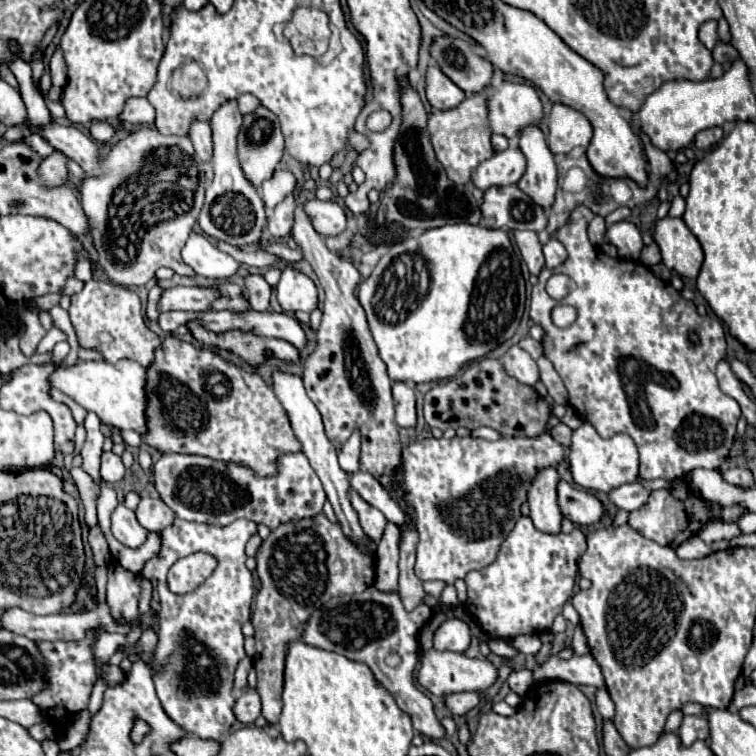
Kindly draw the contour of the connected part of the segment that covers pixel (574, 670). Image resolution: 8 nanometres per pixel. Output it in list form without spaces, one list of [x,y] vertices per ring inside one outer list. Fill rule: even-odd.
[[[575,655],[571,659],[549,657],[545,665],[533,671],[533,683],[541,683],[541,673],[545,681],[567,681],[573,685],[591,685],[595,689],[605,689],[603,673],[593,655]]]

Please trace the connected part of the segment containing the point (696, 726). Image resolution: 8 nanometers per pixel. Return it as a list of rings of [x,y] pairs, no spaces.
[[[685,715],[683,717],[683,723],[677,731],[681,743],[685,747],[693,745],[693,741],[707,741],[709,739],[709,731],[707,731],[707,721],[703,717],[697,717],[697,715]]]

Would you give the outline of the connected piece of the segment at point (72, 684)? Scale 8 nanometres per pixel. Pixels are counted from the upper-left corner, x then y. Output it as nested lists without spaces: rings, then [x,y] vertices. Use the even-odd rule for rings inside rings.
[[[89,629],[85,639],[81,641],[37,641],[37,649],[41,649],[41,655],[45,657],[45,689],[37,693],[37,697],[31,697],[31,701],[41,709],[41,711],[51,711],[57,707],[63,707],[69,717],[81,713],[87,709],[93,685],[97,681],[97,663],[93,657],[93,647],[97,643],[97,635]]]

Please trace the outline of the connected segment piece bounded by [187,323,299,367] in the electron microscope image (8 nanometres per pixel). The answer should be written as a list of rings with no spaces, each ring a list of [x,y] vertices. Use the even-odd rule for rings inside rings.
[[[189,323],[187,327],[201,343],[205,343],[209,347],[233,351],[237,357],[245,359],[253,367],[263,363],[263,359],[265,359],[263,353],[273,353],[275,357],[283,357],[287,361],[297,361],[299,359],[299,351],[293,345],[289,345],[287,341],[281,341],[281,339],[269,339],[269,337],[259,337],[259,335],[253,335],[253,333],[241,333],[241,331],[211,333],[197,323]]]

